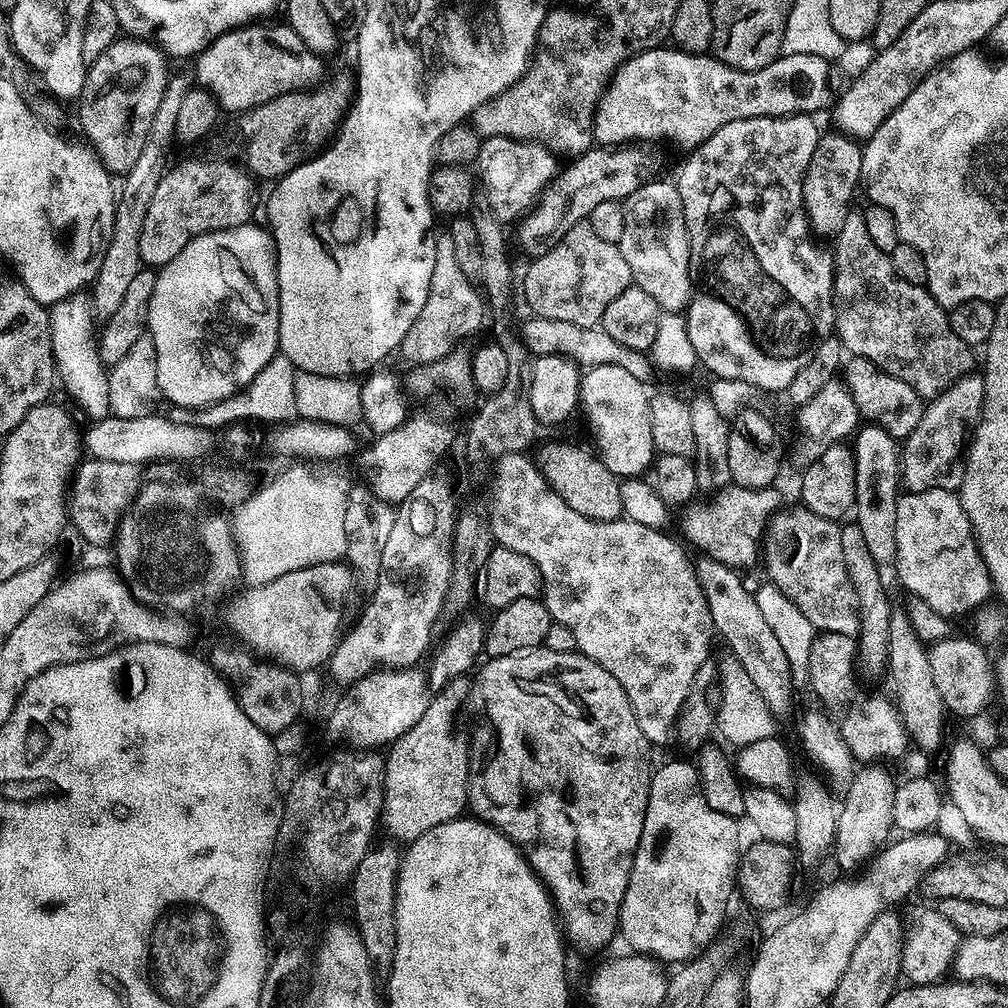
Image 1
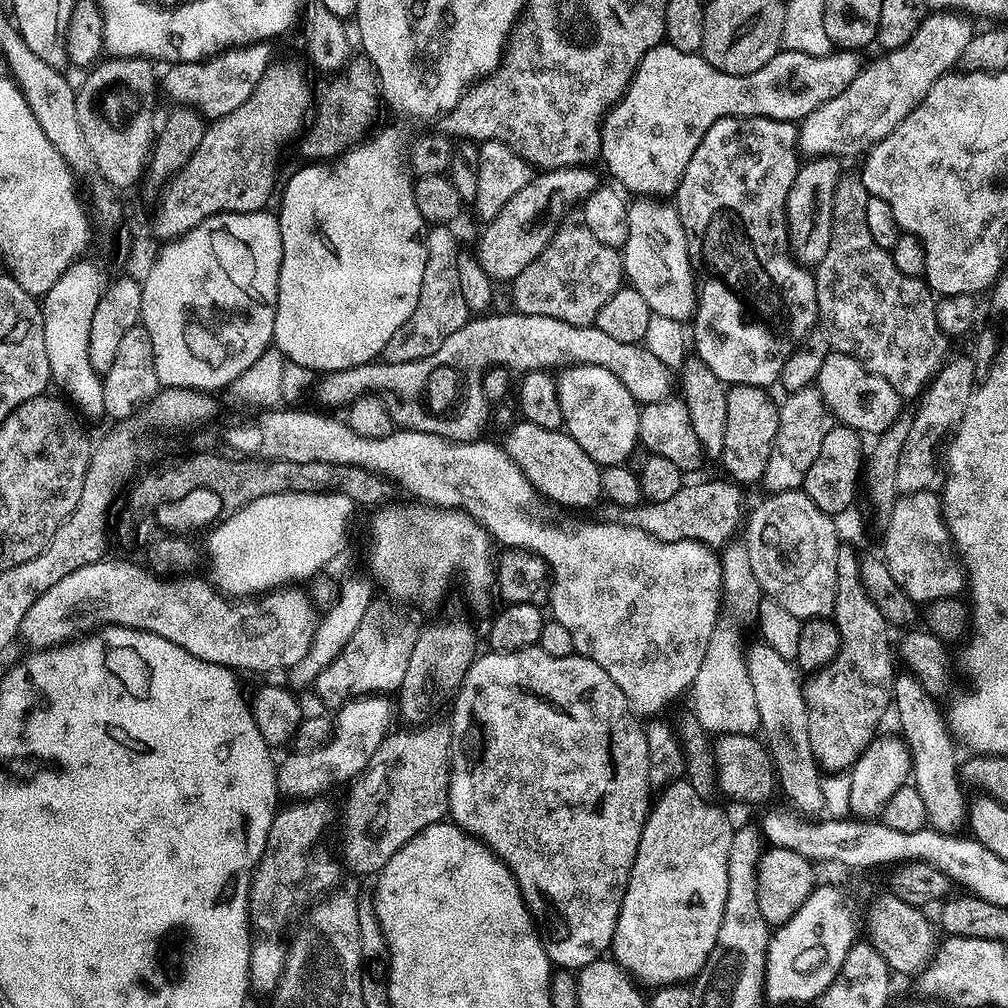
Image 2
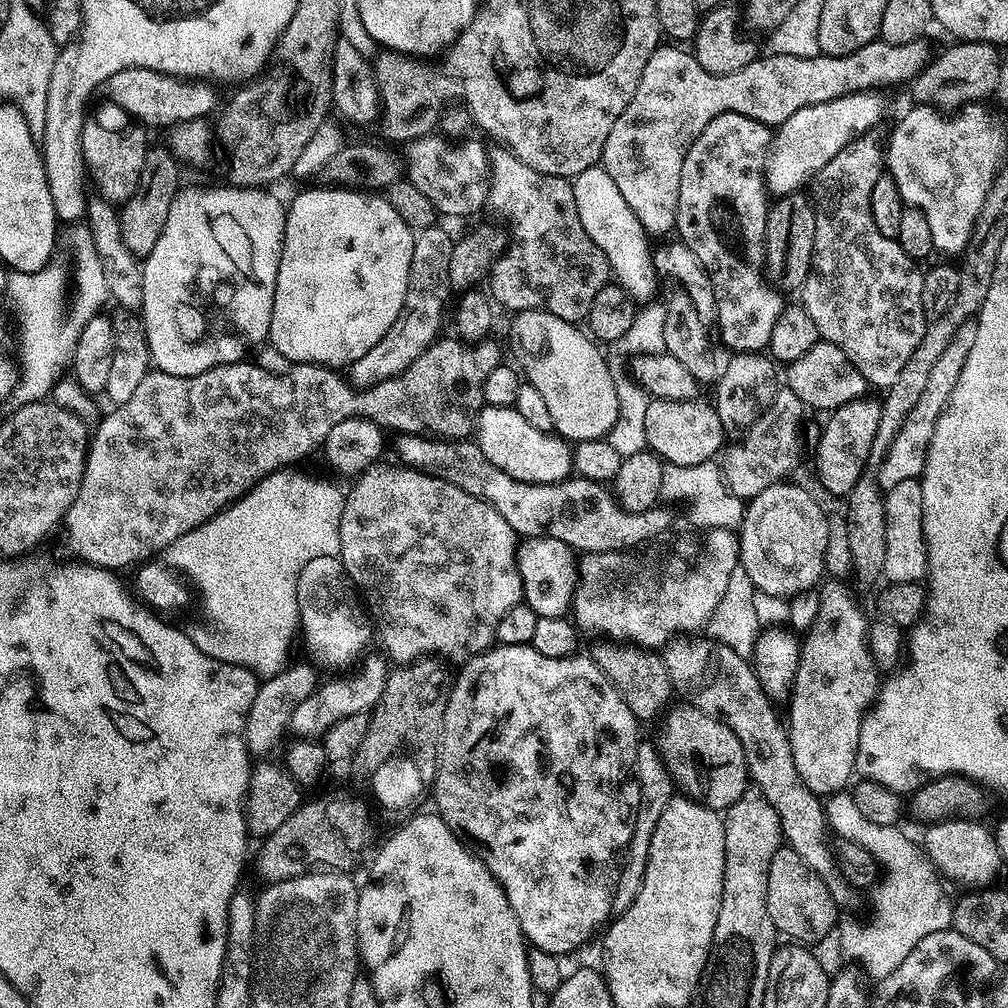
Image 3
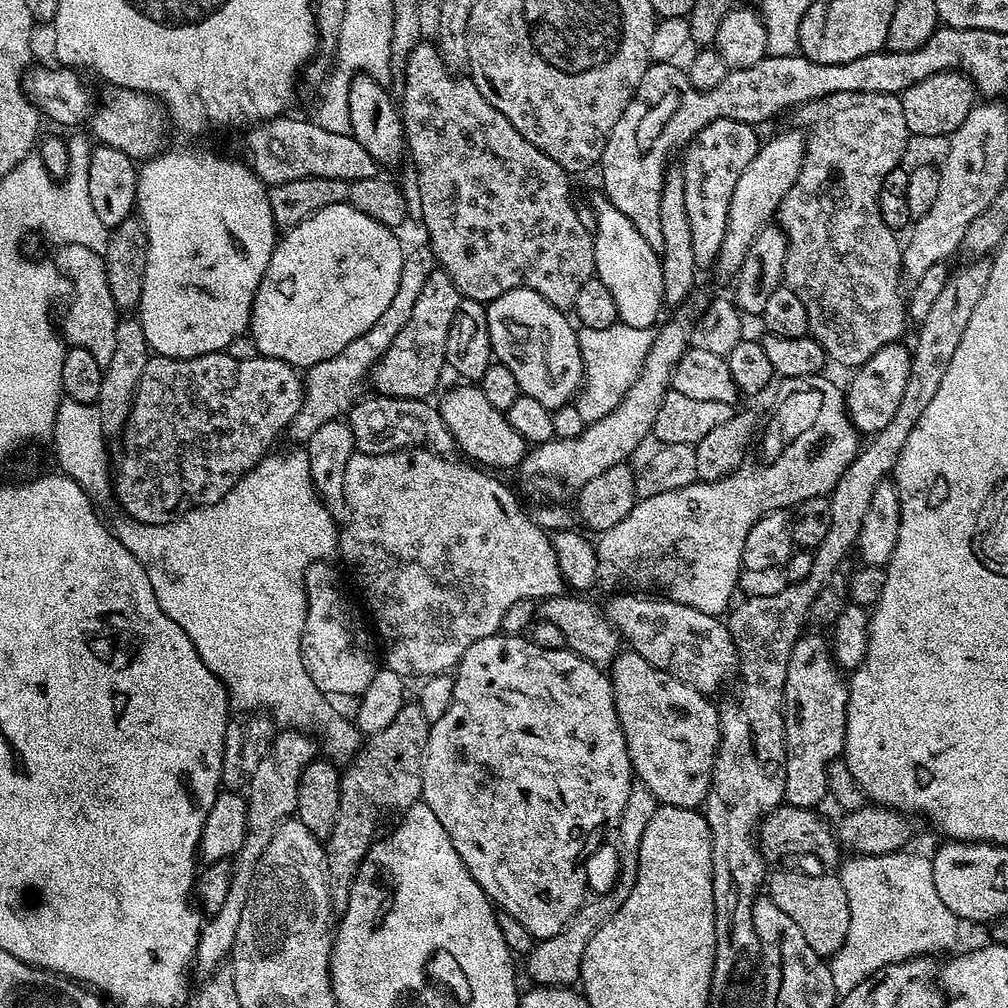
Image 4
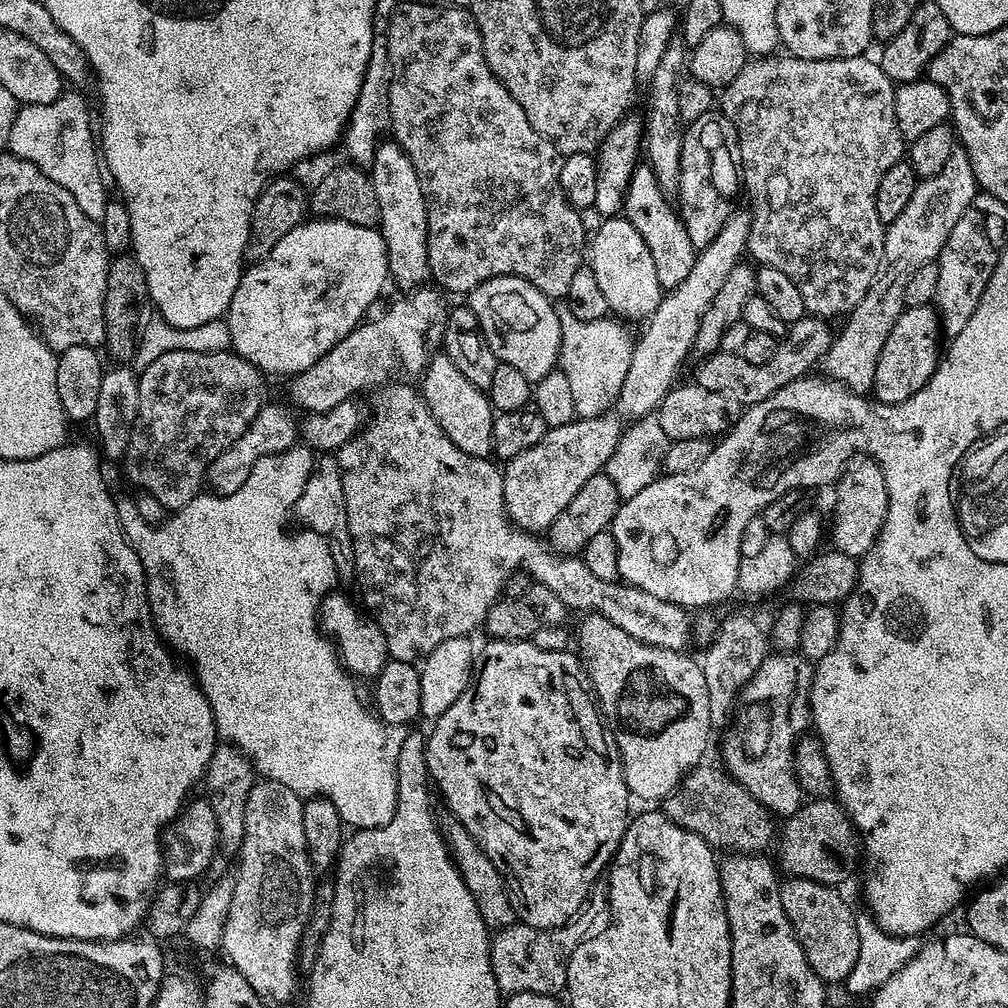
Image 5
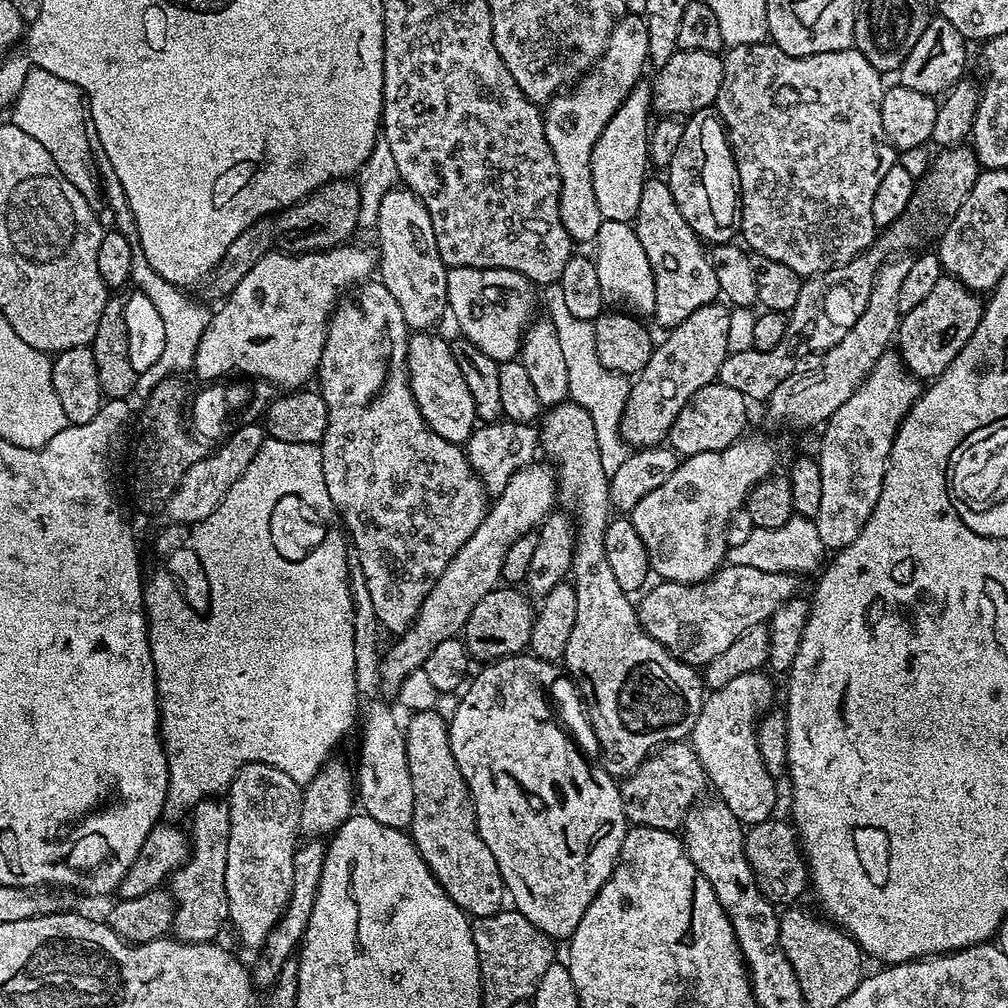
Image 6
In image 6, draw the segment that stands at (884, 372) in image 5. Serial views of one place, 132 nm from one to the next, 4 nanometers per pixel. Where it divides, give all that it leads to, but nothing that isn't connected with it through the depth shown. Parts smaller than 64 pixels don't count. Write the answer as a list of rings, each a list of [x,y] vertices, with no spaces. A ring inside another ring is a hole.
[[[941,274],[938,283],[930,289],[930,295],[923,302],[918,302],[914,310],[903,313],[900,327],[894,337],[898,351],[908,371],[921,382],[931,382],[941,376],[954,362],[958,350],[970,342],[970,334],[978,330],[978,322],[984,313],[985,301],[977,293],[954,279]]]

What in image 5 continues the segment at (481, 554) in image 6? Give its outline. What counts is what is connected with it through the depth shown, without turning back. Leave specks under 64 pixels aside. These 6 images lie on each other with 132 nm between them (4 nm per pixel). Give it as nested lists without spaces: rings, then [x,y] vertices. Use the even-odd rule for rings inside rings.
[[[733,211],[722,230],[718,230],[718,238],[714,238],[710,246],[699,249],[686,282],[671,289],[661,299],[658,310],[643,325],[644,333],[633,343],[630,370],[626,374],[626,382],[622,382],[614,411],[588,419],[575,418],[566,425],[549,428],[538,442],[534,442],[534,446],[530,446],[530,450],[522,450],[522,454],[503,465],[504,505],[509,520],[517,528],[533,534],[551,528],[554,518],[570,506],[570,498],[574,498],[574,494],[578,494],[590,478],[601,475],[607,469],[610,454],[614,454],[626,422],[651,417],[660,407],[662,398],[666,398],[668,391],[677,383],[676,375],[688,352],[690,356],[693,351],[692,343],[698,334],[702,314],[706,314],[710,302],[714,302],[730,270],[741,263],[748,246],[751,225],[751,211]]]

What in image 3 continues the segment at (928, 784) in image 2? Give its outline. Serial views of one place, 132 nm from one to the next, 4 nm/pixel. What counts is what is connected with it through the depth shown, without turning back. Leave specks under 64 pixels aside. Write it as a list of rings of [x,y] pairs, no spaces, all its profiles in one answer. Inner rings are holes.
[[[944,820],[940,824],[930,824],[923,829],[922,849],[925,855],[945,881],[953,880],[954,883],[961,884],[961,889],[964,890],[984,890],[995,885],[997,883],[996,875],[999,874],[1000,867],[1002,867],[993,829],[991,827],[983,828],[982,825],[983,823],[974,820]]]

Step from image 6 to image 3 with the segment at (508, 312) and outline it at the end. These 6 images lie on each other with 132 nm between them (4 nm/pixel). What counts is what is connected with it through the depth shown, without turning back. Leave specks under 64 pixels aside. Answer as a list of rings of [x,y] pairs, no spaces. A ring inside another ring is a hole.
[[[539,310],[517,312],[511,319],[512,329],[508,332],[508,340],[512,343],[511,359],[522,369],[523,379],[532,384],[534,390],[538,390],[538,394],[542,394],[546,407],[550,409],[555,435],[568,442],[599,440],[607,437],[617,425],[620,404],[616,394],[617,377],[608,369],[603,354],[599,352],[601,349],[597,341],[593,340],[587,331],[549,312]]]

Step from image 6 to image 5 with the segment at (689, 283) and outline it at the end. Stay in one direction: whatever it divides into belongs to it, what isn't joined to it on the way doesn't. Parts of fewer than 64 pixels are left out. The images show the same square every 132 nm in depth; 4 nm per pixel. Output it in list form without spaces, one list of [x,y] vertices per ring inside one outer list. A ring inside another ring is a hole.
[[[640,162],[633,170],[629,186],[624,192],[622,216],[631,222],[634,230],[638,230],[638,234],[642,234],[642,242],[646,242],[650,258],[654,258],[654,271],[658,273],[661,289],[671,290],[686,282],[697,253],[690,242],[690,234],[686,234],[679,211],[674,207],[673,201],[662,194],[658,178],[654,178],[652,169],[647,163]]]

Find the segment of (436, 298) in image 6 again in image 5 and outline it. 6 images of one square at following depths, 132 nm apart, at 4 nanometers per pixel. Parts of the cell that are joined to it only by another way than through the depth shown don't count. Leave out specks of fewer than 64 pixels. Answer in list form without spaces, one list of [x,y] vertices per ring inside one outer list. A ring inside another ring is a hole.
[[[384,138],[376,145],[374,162],[370,165],[374,194],[378,194],[380,223],[378,234],[388,251],[388,275],[397,280],[404,290],[415,290],[427,285],[428,270],[428,207],[414,170],[414,162],[402,151],[395,139]]]

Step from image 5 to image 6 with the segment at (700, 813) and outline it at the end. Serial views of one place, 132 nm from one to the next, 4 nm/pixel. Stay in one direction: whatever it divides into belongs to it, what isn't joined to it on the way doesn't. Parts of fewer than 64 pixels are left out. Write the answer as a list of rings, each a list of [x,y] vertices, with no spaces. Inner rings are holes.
[[[673,740],[671,744],[657,748],[637,766],[632,775],[623,777],[620,797],[629,825],[676,832],[683,825],[692,805],[703,797],[700,795],[704,788],[706,777],[691,743]]]

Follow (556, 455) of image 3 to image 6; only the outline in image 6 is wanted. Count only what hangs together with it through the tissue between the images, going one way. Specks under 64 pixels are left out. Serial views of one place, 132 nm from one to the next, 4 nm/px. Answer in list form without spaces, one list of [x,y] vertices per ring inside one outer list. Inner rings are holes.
[[[416,330],[409,335],[408,385],[430,430],[446,438],[446,442],[464,446],[478,426],[474,398],[470,398],[470,386],[466,386],[462,370],[458,370],[458,362],[454,362],[451,343],[436,334],[432,330]]]

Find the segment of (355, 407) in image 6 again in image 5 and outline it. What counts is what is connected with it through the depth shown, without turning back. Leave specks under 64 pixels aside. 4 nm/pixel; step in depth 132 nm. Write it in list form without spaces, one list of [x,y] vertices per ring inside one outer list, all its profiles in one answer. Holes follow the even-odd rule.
[[[389,382],[383,385],[373,395],[377,396],[372,400],[372,421],[369,424],[367,421],[356,433],[354,439],[343,444],[335,453],[336,461],[340,467],[338,483],[340,483],[340,492],[344,495],[344,516],[348,519],[345,521],[352,539],[352,560],[356,563],[354,580],[355,583],[360,583],[364,604],[372,611],[372,614],[370,613],[371,619],[380,628],[391,659],[415,665],[417,662],[423,661],[436,646],[441,645],[447,639],[458,638],[459,636],[471,637],[472,631],[483,625],[485,618],[488,617],[488,611],[492,609],[497,600],[501,599],[503,592],[500,591],[507,586],[508,579],[519,568],[525,568],[536,579],[533,581],[537,585],[554,590],[554,594],[558,594],[558,598],[563,602],[565,608],[573,613],[595,614],[606,618],[610,622],[614,622],[614,626],[618,626],[618,630],[624,630],[626,634],[630,634],[630,638],[636,638],[638,642],[649,644],[655,648],[665,648],[681,653],[687,649],[685,647],[688,644],[688,639],[692,636],[692,620],[688,617],[691,616],[689,609],[678,606],[674,602],[662,602],[662,598],[654,598],[654,594],[646,594],[646,590],[638,590],[633,584],[625,584],[619,579],[594,578],[594,574],[590,574],[590,570],[584,565],[583,559],[579,555],[561,556],[553,552],[539,535],[517,528],[509,520],[508,511],[504,505],[503,471],[499,467],[495,468],[491,464],[493,462],[491,459],[483,456],[471,456],[458,450],[458,446],[454,446],[454,442],[450,442],[450,438],[446,438],[446,434],[430,414],[428,403],[424,400],[423,395],[417,389],[415,392],[408,384],[396,383]]]

